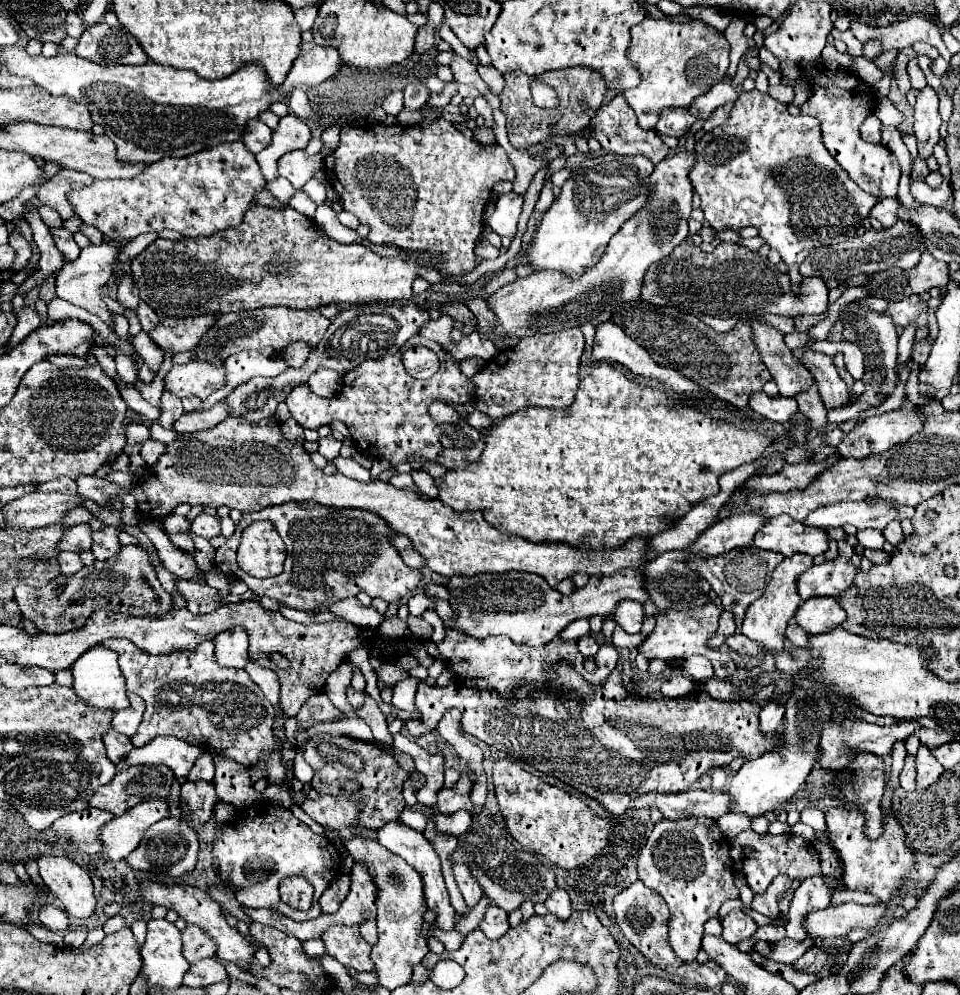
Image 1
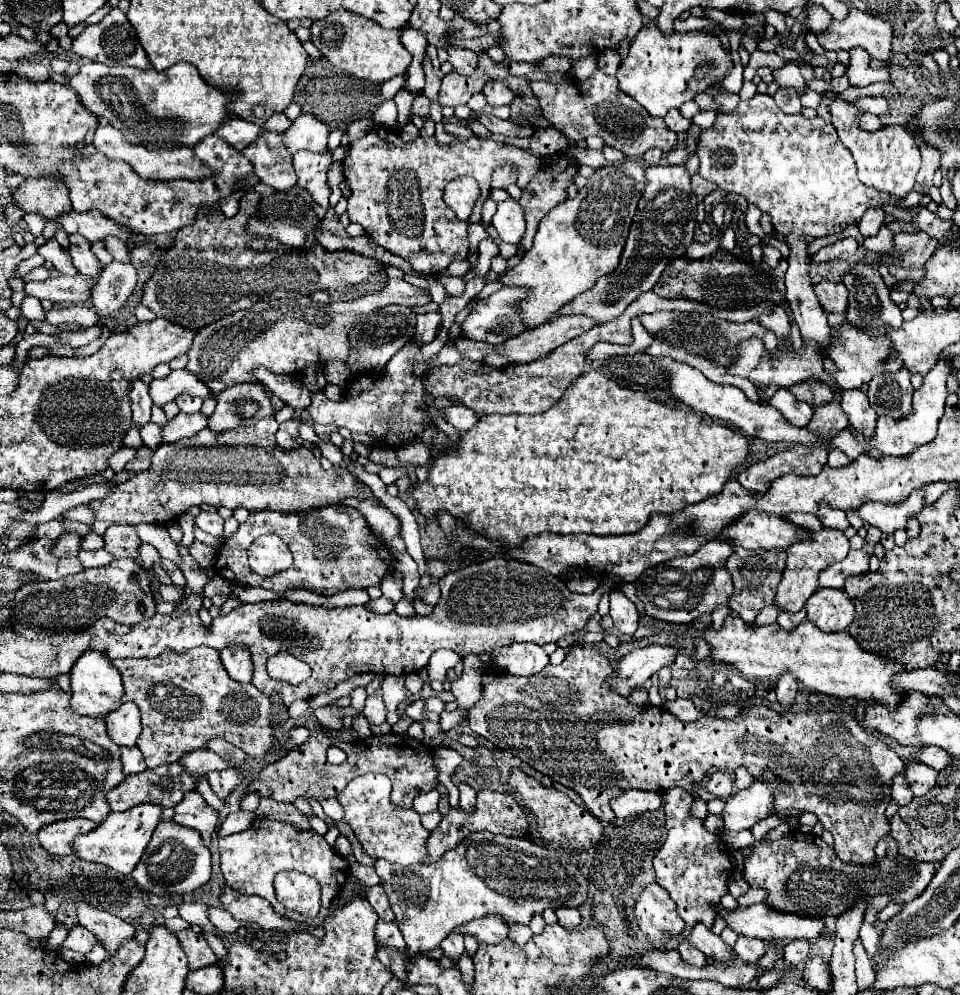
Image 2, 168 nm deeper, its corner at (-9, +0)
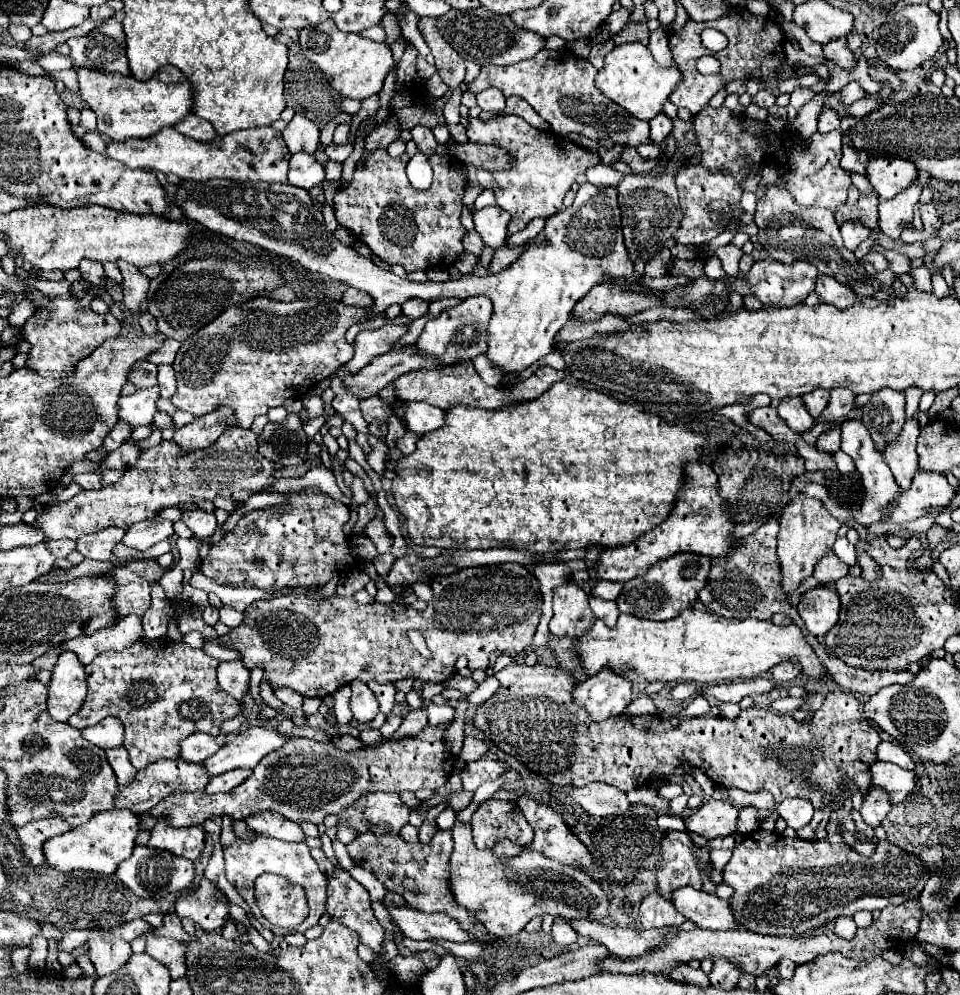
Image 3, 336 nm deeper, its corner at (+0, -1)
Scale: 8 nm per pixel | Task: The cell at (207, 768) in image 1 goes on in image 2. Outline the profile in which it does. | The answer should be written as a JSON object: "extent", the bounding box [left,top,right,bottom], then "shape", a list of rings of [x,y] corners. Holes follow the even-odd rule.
{"extent":[208,769,242,797],"shape":[[[224,769],[224,771],[210,771],[208,783],[218,797],[228,797],[228,793],[242,781],[240,769]]]}

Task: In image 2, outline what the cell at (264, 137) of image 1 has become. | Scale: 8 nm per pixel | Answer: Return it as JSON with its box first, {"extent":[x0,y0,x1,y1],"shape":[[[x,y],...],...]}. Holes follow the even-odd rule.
{"extent":[216,117,264,149],"shape":[[[232,117],[230,121],[226,121],[222,127],[220,127],[220,133],[216,133],[220,137],[226,137],[226,141],[230,145],[236,145],[236,149],[246,149],[252,141],[260,139],[264,135],[264,127],[256,125],[256,123],[250,123],[246,119],[240,119],[240,117]]]}

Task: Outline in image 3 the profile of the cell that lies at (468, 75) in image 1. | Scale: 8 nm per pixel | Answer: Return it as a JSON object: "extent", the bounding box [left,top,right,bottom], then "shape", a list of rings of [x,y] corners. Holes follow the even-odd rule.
{"extent":[417,16,465,90],"shape":[[[423,16],[417,22],[417,28],[421,30],[421,36],[425,38],[427,46],[431,48],[431,54],[435,56],[435,68],[443,82],[449,86],[449,90],[457,88],[465,80],[465,62],[455,50],[445,42],[445,38],[437,30],[437,18]]]}

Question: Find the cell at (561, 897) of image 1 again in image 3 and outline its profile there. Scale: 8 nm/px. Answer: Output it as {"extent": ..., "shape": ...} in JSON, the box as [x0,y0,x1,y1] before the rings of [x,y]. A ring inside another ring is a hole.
{"extent":[553,918,577,948],"shape":[[[555,918],[555,924],[553,924],[553,940],[555,940],[555,944],[559,948],[565,948],[565,946],[575,944],[577,934],[575,934],[575,930],[571,930],[571,926],[569,926],[567,920]]]}

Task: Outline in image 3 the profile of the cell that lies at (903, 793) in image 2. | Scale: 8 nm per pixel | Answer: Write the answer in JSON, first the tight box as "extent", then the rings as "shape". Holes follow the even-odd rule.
{"extent":[861,790,891,828],"shape":[[[869,790],[863,804],[861,804],[861,818],[867,826],[877,828],[881,824],[881,820],[887,816],[887,812],[891,810],[891,804],[887,802],[887,794],[883,794],[883,790]]]}

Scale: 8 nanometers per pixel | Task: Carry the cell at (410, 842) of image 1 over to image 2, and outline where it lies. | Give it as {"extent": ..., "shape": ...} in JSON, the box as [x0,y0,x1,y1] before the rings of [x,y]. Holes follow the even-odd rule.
{"extent":[440,933,464,961],"shape":[[[450,933],[442,943],[440,947],[444,949],[444,955],[452,957],[454,961],[458,961],[458,957],[464,953],[464,937],[460,933]]]}

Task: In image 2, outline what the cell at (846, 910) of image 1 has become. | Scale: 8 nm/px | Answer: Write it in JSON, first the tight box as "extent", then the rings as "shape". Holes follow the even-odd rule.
{"extent":[718,903,826,941],"shape":[[[766,903],[752,905],[752,907],[738,907],[734,911],[722,911],[718,905],[718,913],[726,917],[728,927],[732,927],[736,933],[744,933],[748,937],[758,937],[764,941],[782,941],[782,939],[818,939],[824,933],[826,921],[824,917],[808,917],[808,915],[796,915],[796,913],[780,913]]]}

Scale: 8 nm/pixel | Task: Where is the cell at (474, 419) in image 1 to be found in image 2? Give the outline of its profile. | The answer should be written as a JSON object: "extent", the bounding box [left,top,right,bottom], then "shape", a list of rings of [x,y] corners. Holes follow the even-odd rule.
{"extent":[442,405,478,431],"shape":[[[454,405],[448,409],[442,409],[442,413],[444,413],[444,419],[448,423],[452,423],[458,431],[468,431],[474,427],[474,423],[478,423],[478,415],[464,405]]]}

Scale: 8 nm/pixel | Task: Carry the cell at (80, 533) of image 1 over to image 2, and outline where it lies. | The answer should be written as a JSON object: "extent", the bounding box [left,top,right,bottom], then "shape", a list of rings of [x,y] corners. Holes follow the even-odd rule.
{"extent":[54,533,82,557],"shape":[[[64,533],[58,537],[56,545],[54,545],[54,555],[58,557],[72,557],[72,555],[78,555],[80,551],[80,541],[82,537],[78,533]]]}

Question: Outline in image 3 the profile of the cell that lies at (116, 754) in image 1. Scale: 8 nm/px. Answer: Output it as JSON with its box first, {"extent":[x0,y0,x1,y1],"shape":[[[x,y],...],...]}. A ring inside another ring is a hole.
{"extent":[107,746,137,788],"shape":[[[123,746],[113,748],[113,750],[107,750],[107,760],[109,760],[109,764],[111,764],[111,768],[113,768],[115,776],[117,776],[119,788],[123,788],[125,784],[129,784],[133,780],[133,776],[135,776],[137,770],[131,766],[129,756],[127,756],[127,750]]]}

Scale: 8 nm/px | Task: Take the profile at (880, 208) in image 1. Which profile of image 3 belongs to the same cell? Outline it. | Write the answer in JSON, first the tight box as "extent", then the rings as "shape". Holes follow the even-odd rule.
{"extent":[841,222,869,250],"shape":[[[847,222],[841,226],[841,238],[843,238],[843,244],[847,250],[855,250],[863,240],[869,238],[867,230],[863,230],[863,226],[859,226],[857,222]]]}

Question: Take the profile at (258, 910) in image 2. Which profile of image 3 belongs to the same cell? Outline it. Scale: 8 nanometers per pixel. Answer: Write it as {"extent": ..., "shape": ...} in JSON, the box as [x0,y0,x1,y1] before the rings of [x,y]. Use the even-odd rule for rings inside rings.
{"extent":[175,878,231,932],"shape":[[[203,878],[197,890],[187,892],[185,896],[175,900],[175,914],[179,918],[187,916],[195,924],[199,924],[203,930],[213,932],[223,928],[223,924],[231,920],[227,914],[229,904],[231,902],[223,892],[219,892],[217,886]]]}

